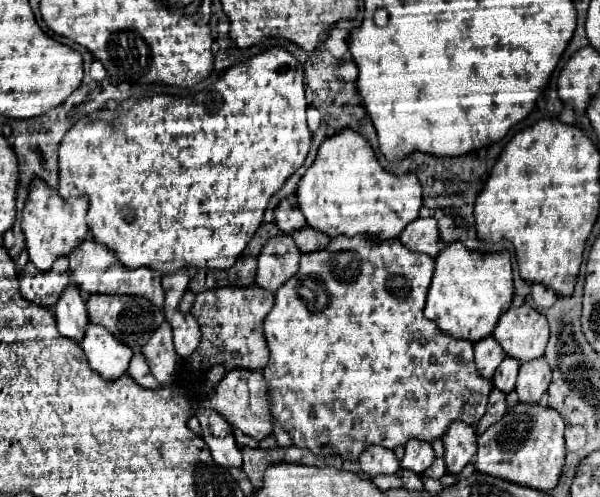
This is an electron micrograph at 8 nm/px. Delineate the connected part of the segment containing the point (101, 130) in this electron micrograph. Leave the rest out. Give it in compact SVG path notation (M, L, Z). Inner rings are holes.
M271 47L243 63L229 67L223 77L219 77L213 87L205 93L197 93L193 97L175 97L175 95L151 95L143 99L127 99L115 111L101 109L91 113L89 125L73 125L59 147L59 195L63 199L69 197L87 197L89 209L87 224L95 241L107 245L115 251L117 259L131 269L137 267L151 267L163 273L177 271L183 267L211 267L211 269L227 269L235 263L235 259L243 253L245 245L257 231L263 221L263 211L269 203L269 197L281 189L285 179L293 175L307 157L311 145L311 131L305 121L305 85L303 85L303 67L301 63L285 49L285 47Z

